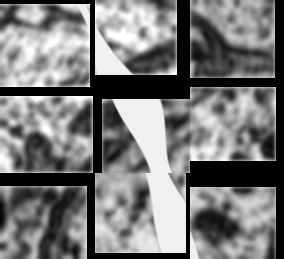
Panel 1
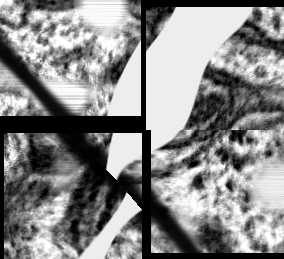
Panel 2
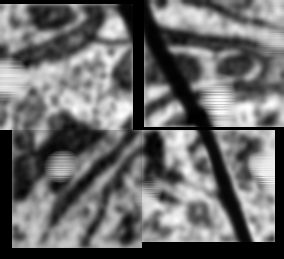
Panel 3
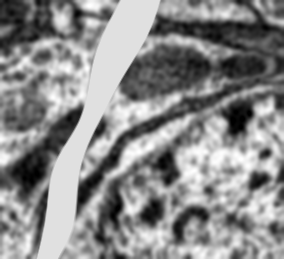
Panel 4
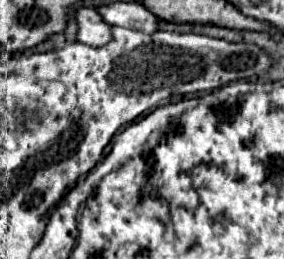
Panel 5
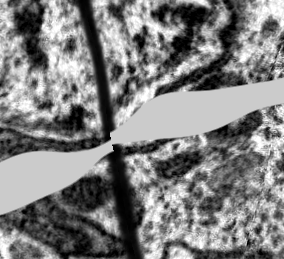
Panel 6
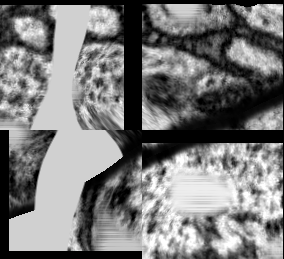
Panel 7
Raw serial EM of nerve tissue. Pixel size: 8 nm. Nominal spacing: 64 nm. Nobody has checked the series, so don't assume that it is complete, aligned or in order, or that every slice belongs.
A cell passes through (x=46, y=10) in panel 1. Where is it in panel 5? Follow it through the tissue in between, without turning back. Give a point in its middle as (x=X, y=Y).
(x=91, y=30)

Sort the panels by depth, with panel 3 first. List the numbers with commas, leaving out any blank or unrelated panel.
3, 5, 4, 6, 7, 2, 1

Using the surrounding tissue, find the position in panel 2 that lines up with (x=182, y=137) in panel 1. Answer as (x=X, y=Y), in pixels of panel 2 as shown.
(x=185, y=160)

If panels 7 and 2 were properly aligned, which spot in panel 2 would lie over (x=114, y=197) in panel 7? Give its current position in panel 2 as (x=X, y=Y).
(x=107, y=200)

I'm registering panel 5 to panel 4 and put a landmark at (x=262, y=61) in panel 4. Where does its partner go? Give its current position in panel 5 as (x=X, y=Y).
(x=246, y=54)

